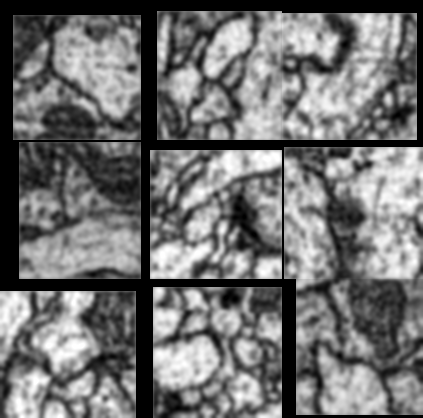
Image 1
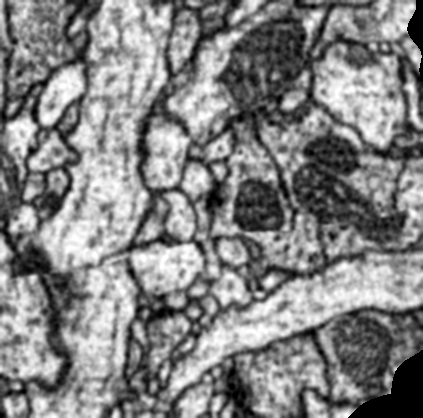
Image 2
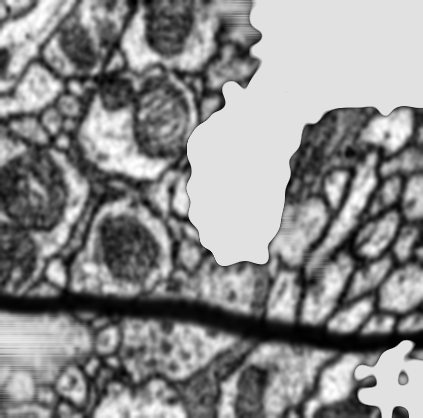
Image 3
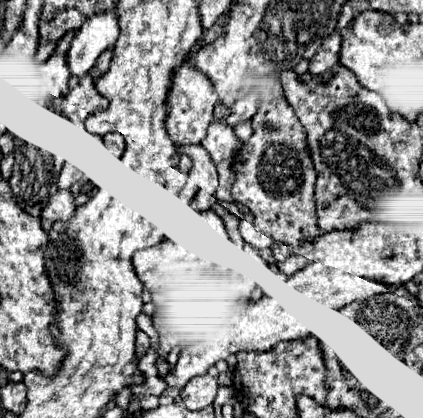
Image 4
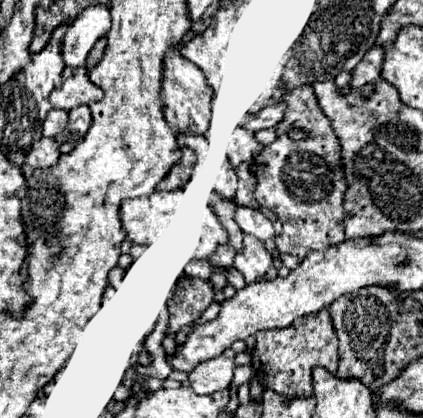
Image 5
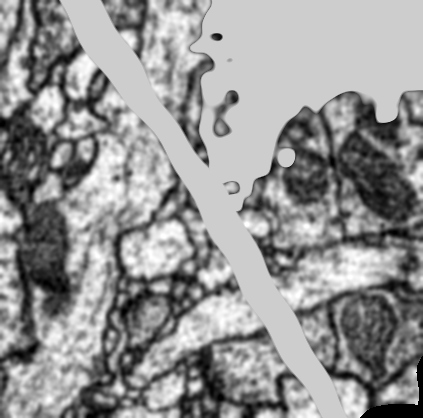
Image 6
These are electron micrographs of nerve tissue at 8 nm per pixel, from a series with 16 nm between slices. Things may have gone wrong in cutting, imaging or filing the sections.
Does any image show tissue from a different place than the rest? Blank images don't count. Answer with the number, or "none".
3

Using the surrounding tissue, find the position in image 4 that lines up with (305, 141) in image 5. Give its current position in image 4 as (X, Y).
(277, 133)

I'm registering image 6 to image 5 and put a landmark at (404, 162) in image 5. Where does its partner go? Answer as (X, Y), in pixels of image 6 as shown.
(383, 156)

